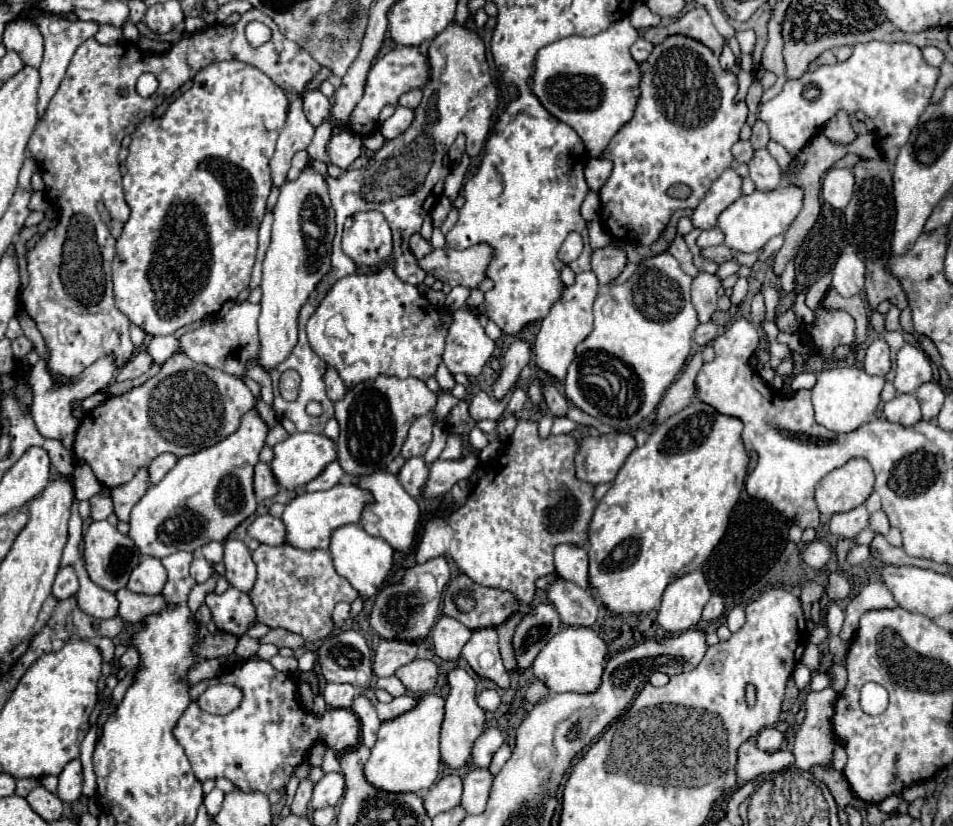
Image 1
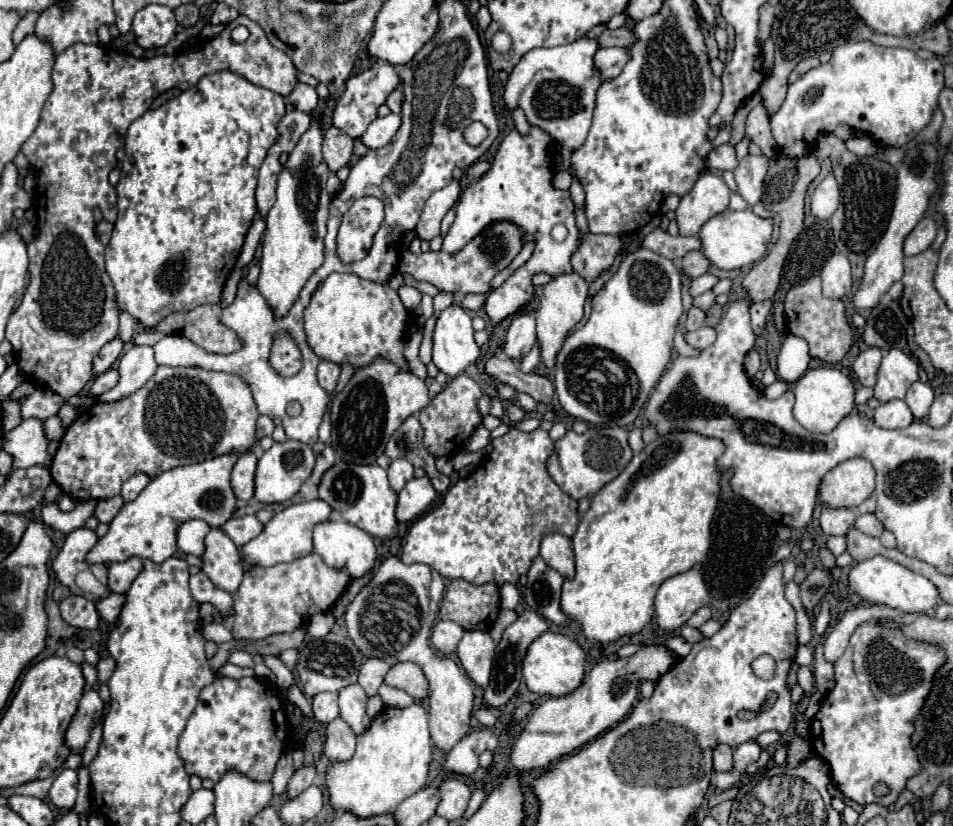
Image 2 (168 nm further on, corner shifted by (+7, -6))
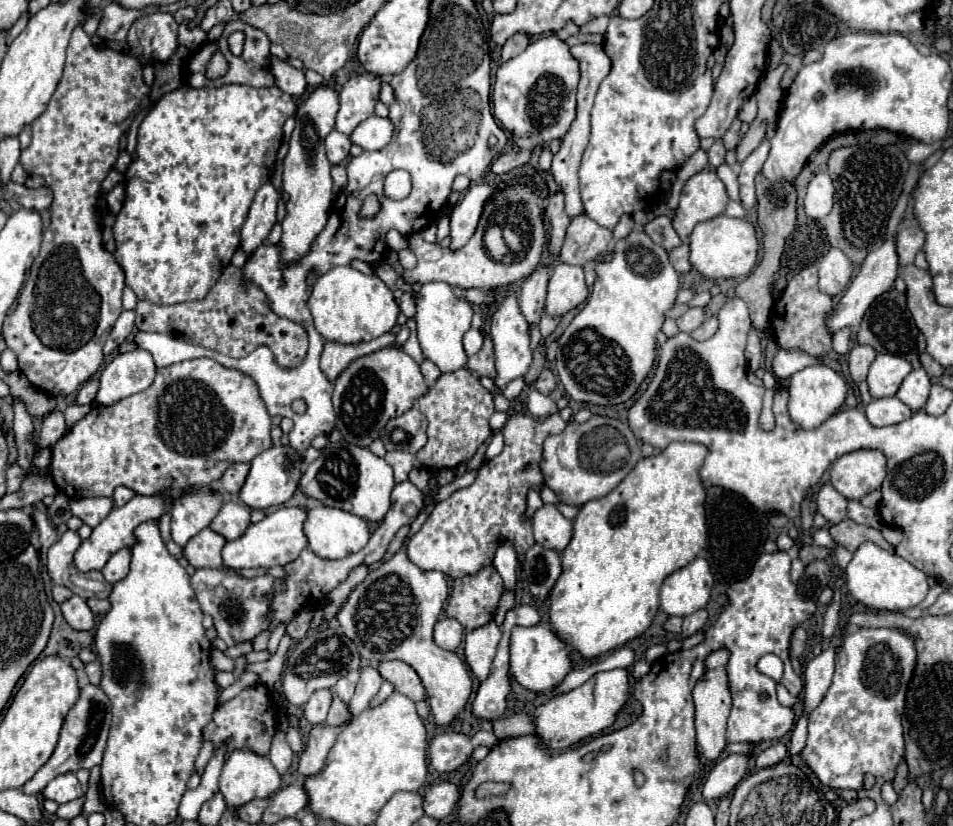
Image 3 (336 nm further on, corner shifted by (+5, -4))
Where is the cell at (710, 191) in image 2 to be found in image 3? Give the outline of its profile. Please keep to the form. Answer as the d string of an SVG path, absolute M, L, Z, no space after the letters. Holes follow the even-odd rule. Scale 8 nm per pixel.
M702 170L694 174L682 188L680 204L672 220L674 230L682 240L690 236L696 224L724 214L728 204L726 186L718 178L716 170Z

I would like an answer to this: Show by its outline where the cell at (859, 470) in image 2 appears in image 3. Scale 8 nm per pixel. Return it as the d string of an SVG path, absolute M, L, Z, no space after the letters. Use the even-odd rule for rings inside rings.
M856 450L840 456L830 468L830 484L846 498L860 500L880 488L886 458L878 450Z

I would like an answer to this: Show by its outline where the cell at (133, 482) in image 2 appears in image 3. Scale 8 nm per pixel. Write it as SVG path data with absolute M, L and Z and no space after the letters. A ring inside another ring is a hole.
M118 486L116 488L116 492L114 492L114 504L116 506L124 506L128 500L132 500L136 496L136 492L134 490L130 490L130 488L126 488L126 486Z

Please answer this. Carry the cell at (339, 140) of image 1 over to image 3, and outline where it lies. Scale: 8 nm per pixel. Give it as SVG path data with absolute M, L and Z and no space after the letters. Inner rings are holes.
M332 130L326 136L326 154L328 154L330 164L342 164L344 160L348 160L350 146L352 146L352 142L350 142L348 134Z

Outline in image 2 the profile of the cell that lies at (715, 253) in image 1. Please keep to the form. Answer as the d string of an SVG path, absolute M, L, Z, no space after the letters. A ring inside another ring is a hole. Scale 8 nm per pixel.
M692 250L680 260L680 274L694 280L694 278L706 274L708 266L710 266L710 262L698 250Z

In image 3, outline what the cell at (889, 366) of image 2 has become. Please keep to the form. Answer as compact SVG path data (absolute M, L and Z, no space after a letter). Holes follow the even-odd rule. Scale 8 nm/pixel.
M878 354L868 372L868 386L872 398L894 396L902 380L912 372L908 360L896 354Z

